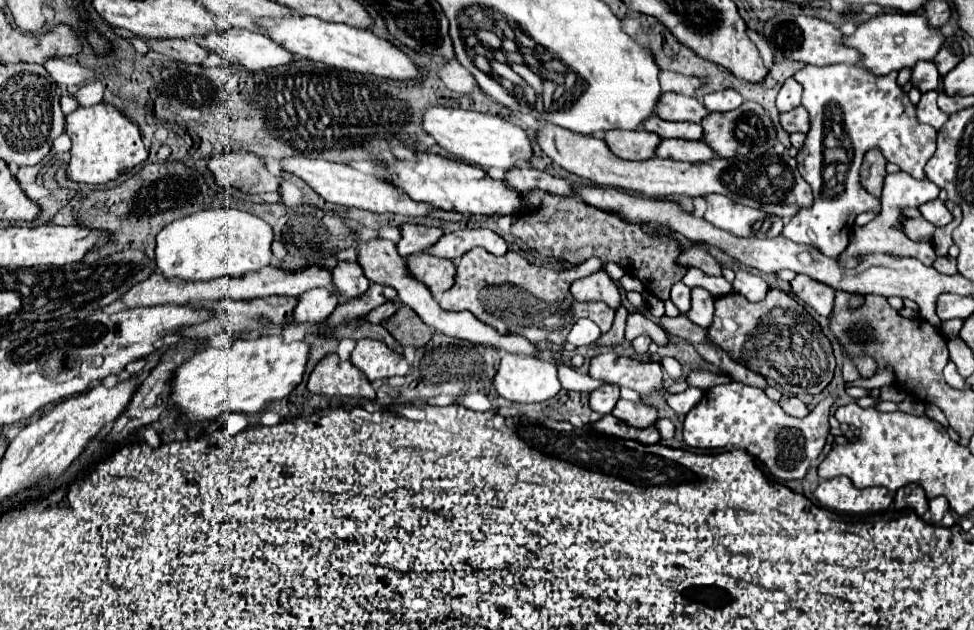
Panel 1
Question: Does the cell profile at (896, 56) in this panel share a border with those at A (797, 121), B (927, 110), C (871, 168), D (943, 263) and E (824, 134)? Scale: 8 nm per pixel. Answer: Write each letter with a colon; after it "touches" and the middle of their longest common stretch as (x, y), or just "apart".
A: apart
B: apart
C: apart
D: apart
E: touches (875, 74)

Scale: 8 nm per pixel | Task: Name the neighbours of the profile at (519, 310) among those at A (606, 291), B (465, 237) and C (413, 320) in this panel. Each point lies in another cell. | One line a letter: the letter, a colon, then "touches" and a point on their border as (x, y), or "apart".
A: touches (588, 300)
B: touches (485, 250)
C: apart

